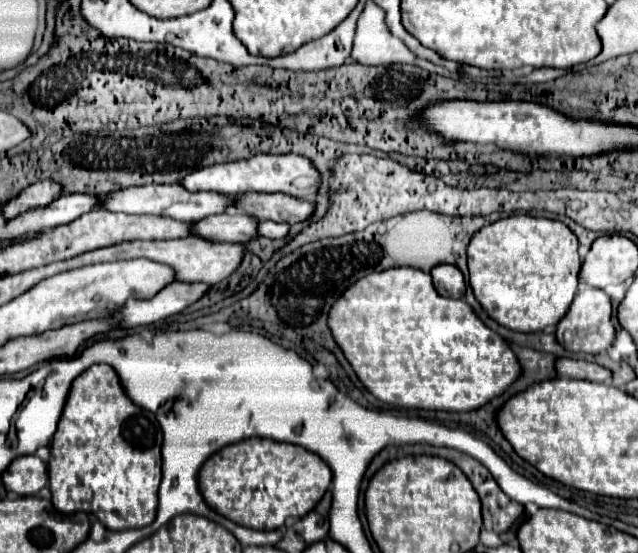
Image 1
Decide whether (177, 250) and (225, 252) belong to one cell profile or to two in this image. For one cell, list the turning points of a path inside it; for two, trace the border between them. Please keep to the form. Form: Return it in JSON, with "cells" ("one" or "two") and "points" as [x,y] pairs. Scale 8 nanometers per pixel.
{"cells":"one","points":[[201,249]]}

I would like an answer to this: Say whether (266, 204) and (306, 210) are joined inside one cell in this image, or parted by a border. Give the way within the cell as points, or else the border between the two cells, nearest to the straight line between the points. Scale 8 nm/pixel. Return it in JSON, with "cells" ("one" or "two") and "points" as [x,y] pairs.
{"cells":"one","points":[[286,207]]}

